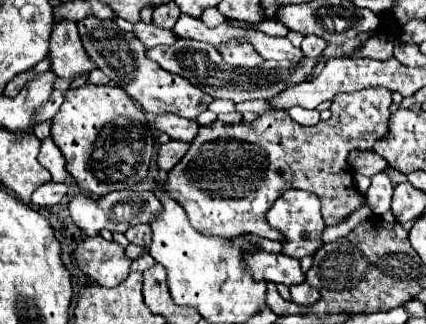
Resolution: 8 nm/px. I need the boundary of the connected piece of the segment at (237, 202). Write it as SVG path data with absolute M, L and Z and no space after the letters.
M365 88L353 94L337 94L331 104L331 118L311 128L297 124L285 110L269 110L259 114L253 122L239 124L223 124L215 120L213 124L199 128L195 140L189 144L187 154L175 164L173 170L163 174L163 180L159 182L161 190L183 206L191 226L205 236L233 238L245 232L253 232L269 240L279 240L279 232L267 228L265 212L287 188L301 188L317 194L321 200L325 224L337 224L343 220L343 216L349 216L355 208L359 208L359 204L363 204L363 196L355 188L347 156L351 150L372 151L375 142L389 134L389 106L389 90Z

